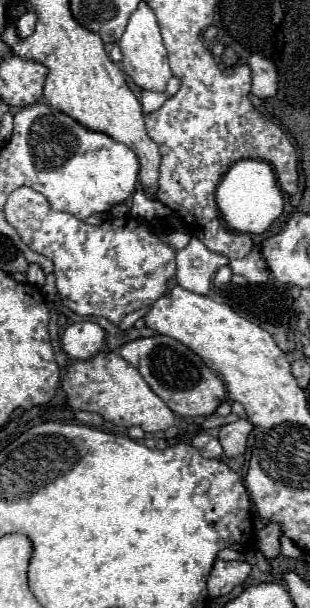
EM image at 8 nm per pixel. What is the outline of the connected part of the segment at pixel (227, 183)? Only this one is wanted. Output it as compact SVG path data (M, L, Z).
M239 160L223 176L217 188L217 206L223 220L235 232L263 234L283 214L283 194L277 186L273 168L263 160Z

